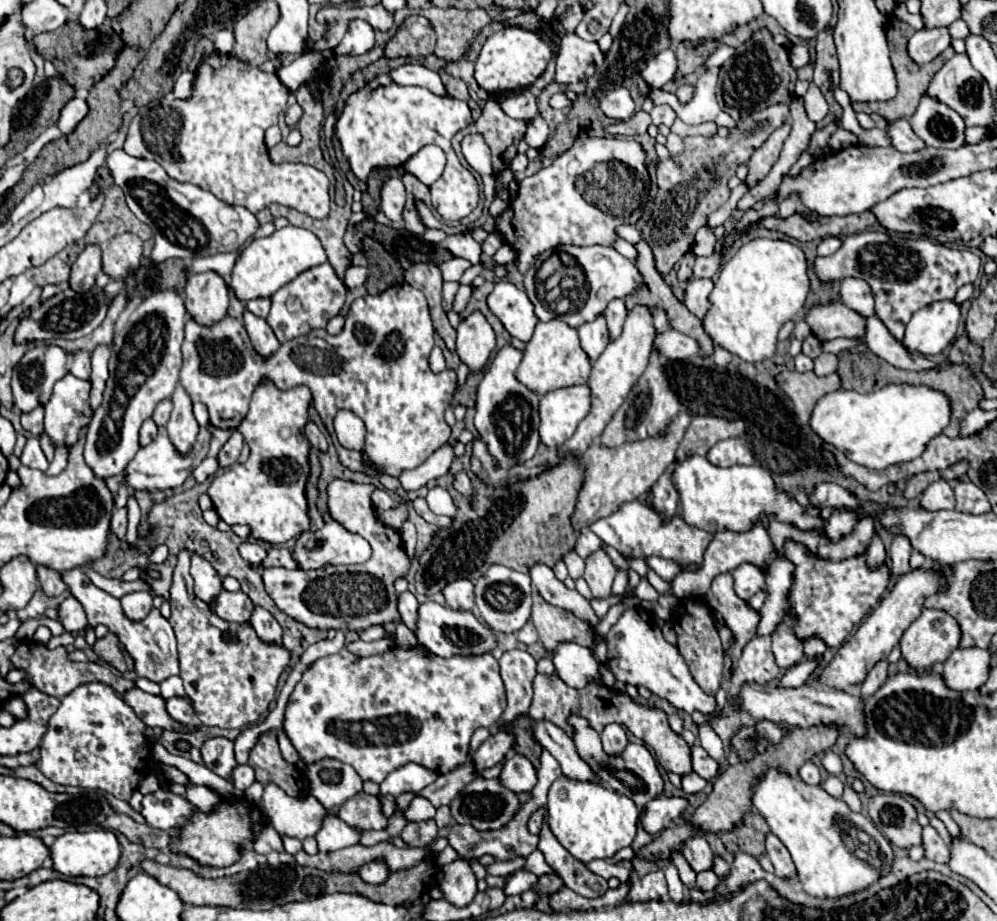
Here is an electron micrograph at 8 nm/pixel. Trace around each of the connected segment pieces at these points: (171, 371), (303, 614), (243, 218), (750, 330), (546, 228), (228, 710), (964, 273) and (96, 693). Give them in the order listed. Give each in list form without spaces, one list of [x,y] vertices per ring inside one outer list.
[[[160,291],[140,301],[118,319],[110,347],[110,379],[106,383],[104,401],[94,411],[88,425],[84,445],[86,463],[98,479],[124,473],[128,461],[140,449],[140,425],[154,413],[154,407],[162,399],[172,397],[182,367],[180,345],[184,341],[184,317],[186,307],[182,297],[176,291]]]
[[[332,479],[328,483],[328,513],[334,521],[338,521],[340,525],[344,525],[350,533],[358,533],[362,535],[370,545],[372,545],[372,557],[362,563],[362,565],[338,565],[338,567],[322,567],[316,571],[302,571],[302,569],[264,569],[262,571],[262,579],[266,585],[268,595],[274,599],[274,603],[278,605],[278,609],[286,615],[290,615],[292,619],[304,623],[306,627],[312,629],[352,629],[356,633],[362,633],[364,629],[372,627],[372,625],[386,625],[386,623],[400,623],[400,613],[398,613],[398,595],[394,589],[394,581],[398,577],[406,577],[408,569],[410,569],[410,559],[404,551],[404,543],[402,537],[396,529],[384,525],[382,521],[378,521],[374,505],[372,505],[372,491],[376,487],[374,485],[360,485],[354,481],[344,481],[344,479]]]
[[[116,149],[112,155],[108,155],[106,165],[112,171],[114,183],[122,187],[130,211],[152,229],[156,239],[152,261],[160,263],[170,257],[198,259],[216,253],[230,253],[240,249],[246,239],[254,237],[260,227],[256,215],[246,207],[228,205],[196,185],[170,179],[156,161],[136,159],[126,151]]]
[[[752,239],[720,269],[718,281],[708,297],[710,309],[702,319],[704,333],[714,343],[738,355],[742,361],[758,363],[774,357],[780,327],[796,319],[810,291],[808,261],[800,247],[788,241]]]
[[[580,133],[574,145],[558,155],[552,165],[540,169],[538,173],[522,179],[518,183],[516,197],[510,201],[508,209],[496,217],[494,229],[506,239],[506,243],[520,255],[518,271],[526,275],[528,267],[534,265],[538,255],[556,245],[614,245],[620,225],[636,223],[648,203],[650,175],[646,167],[646,151],[634,139],[618,137],[590,137]]]
[[[188,551],[178,555],[168,603],[172,607],[168,621],[178,639],[180,677],[188,697],[194,701],[196,719],[204,725],[228,729],[242,729],[256,723],[274,699],[278,677],[286,669],[290,653],[282,645],[262,643],[250,625],[220,619],[200,601],[192,591]]]
[[[864,231],[864,233],[848,235],[842,241],[842,247],[834,255],[816,257],[814,259],[814,271],[824,285],[834,283],[834,281],[840,283],[846,277],[864,279],[870,285],[872,295],[874,295],[876,317],[888,327],[890,335],[900,341],[912,313],[916,313],[920,307],[926,307],[928,303],[934,303],[934,301],[940,301],[940,299],[954,299],[956,291],[962,285],[976,281],[976,277],[980,273],[980,257],[974,255],[972,251],[968,251],[968,249],[960,251],[960,249],[953,249],[940,243],[932,243],[928,239],[902,239],[900,235]]]
[[[88,683],[68,693],[58,711],[50,717],[48,733],[42,739],[38,769],[54,783],[84,789],[102,789],[128,801],[136,783],[150,773],[150,745],[144,737],[146,725],[108,685]]]

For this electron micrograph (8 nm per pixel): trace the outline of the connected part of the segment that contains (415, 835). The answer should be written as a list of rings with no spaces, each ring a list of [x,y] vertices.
[[[432,819],[420,823],[408,823],[402,831],[402,839],[408,847],[428,847],[438,835],[438,827]]]

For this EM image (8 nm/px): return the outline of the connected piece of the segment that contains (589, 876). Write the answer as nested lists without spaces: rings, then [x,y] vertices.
[[[544,815],[544,823],[542,823],[542,829],[540,829],[540,835],[538,835],[540,837],[538,849],[544,855],[546,863],[554,869],[554,873],[562,877],[562,881],[568,889],[576,891],[582,897],[604,895],[604,891],[608,889],[606,879],[594,875],[578,859],[572,859],[572,855],[568,855],[568,851],[564,851],[564,847],[558,843],[558,839],[552,835],[552,831],[546,823],[548,821],[546,821],[546,815]]]

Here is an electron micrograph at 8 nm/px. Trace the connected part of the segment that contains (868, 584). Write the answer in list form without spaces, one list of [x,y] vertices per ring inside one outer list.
[[[788,541],[784,549],[784,555],[796,565],[794,583],[788,595],[790,611],[796,617],[796,635],[800,639],[818,635],[828,647],[840,647],[852,629],[858,627],[860,621],[880,603],[890,581],[888,567],[882,565],[870,569],[866,565],[866,555],[832,563],[806,553],[806,547],[794,541]]]

